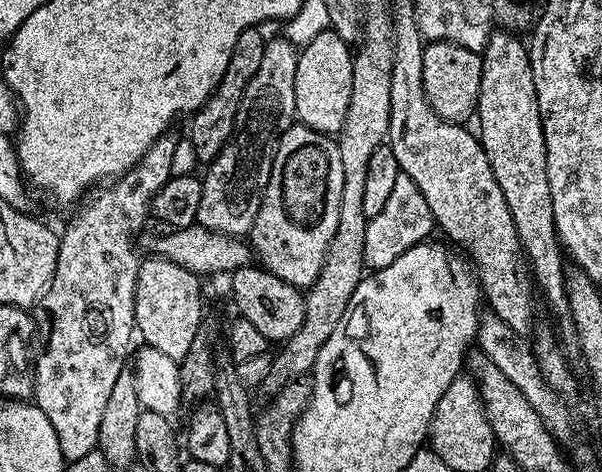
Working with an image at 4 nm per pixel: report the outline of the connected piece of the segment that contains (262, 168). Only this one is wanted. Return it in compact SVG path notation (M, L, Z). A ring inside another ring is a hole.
M285 37L270 38L263 49L263 58L255 77L247 85L243 93L243 101L239 101L239 109L235 113L235 125L229 140L219 149L219 153L204 168L205 175L201 179L201 196L199 197L199 213L197 223L209 230L231 236L248 236L253 229L253 222L259 213L259 205L263 193L267 189L267 181L271 177L271 165L275 157L275 149L288 127L297 119L295 109L295 69L297 68L298 48Z

